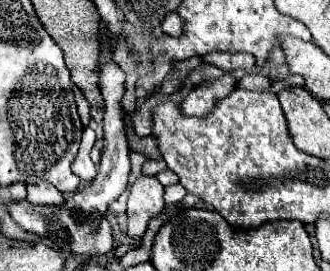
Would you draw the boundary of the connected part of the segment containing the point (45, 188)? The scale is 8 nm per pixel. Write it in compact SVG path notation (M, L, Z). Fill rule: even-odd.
M49 181L27 185L27 199L37 205L59 205L65 201L63 195Z

